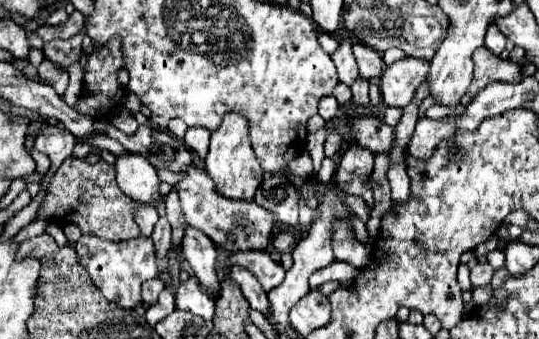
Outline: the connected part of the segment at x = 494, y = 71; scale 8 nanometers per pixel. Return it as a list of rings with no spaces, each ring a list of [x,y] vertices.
[[[477,48],[477,52],[473,54],[473,62],[475,62],[475,74],[473,74],[467,94],[461,98],[461,104],[469,104],[473,96],[491,82],[513,82],[515,84],[523,78],[519,64],[511,60],[501,60],[487,48]]]

